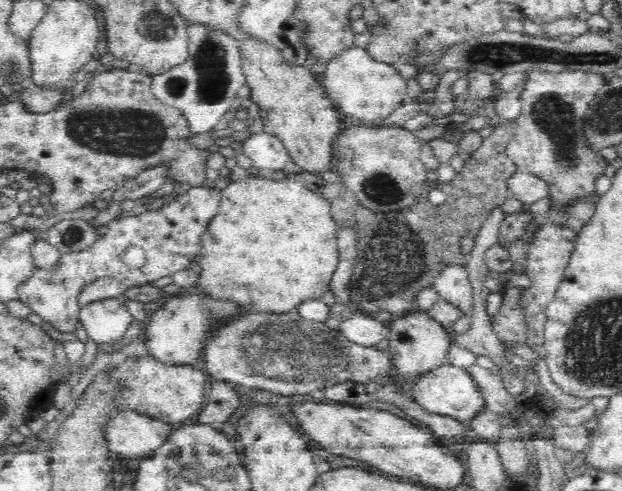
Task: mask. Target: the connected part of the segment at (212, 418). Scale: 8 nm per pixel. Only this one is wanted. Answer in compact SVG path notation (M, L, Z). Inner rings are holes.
M210 380L205 393L202 410L198 410L198 424L206 424L220 431L222 424L230 418L238 406L238 395L232 385L225 381Z

